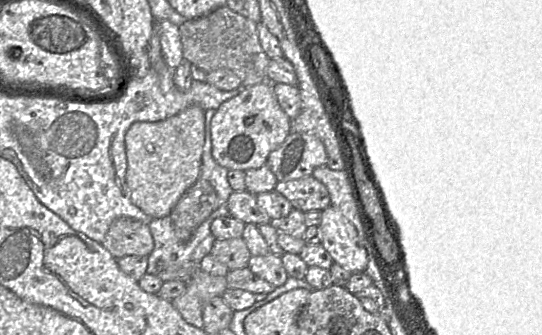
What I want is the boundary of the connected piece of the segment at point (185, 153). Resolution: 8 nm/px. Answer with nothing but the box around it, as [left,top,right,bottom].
[125,106,205,219]

